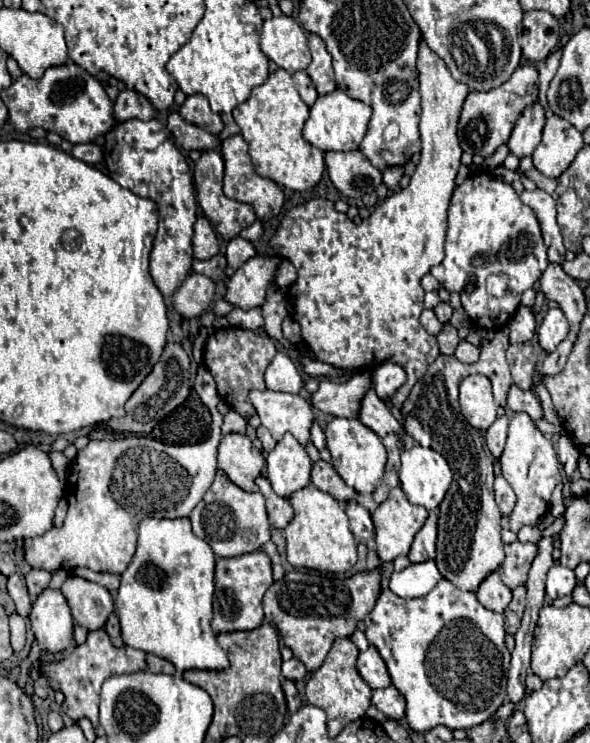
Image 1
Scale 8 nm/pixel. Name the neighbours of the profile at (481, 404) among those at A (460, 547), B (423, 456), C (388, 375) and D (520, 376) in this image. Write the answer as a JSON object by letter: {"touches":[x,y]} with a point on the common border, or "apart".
{"A":{"touches":[459,401]},"B":"apart","C":"apart","D":"apart"}

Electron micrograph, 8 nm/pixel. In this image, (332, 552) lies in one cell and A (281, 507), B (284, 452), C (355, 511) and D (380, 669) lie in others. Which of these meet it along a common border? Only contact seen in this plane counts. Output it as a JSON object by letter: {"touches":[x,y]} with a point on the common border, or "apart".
{"A":{"touches":[292,516]},"B":{"touches":[298,490]},"C":{"touches":[349,523]},"D":"apart"}

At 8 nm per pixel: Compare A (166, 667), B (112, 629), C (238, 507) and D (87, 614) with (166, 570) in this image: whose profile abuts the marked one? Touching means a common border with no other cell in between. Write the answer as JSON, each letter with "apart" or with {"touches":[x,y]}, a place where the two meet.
{"A":{"touches":[164,659]},"B":{"touches":[119,627]},"C":{"touches":[201,538]},"D":{"touches":[113,603]}}

